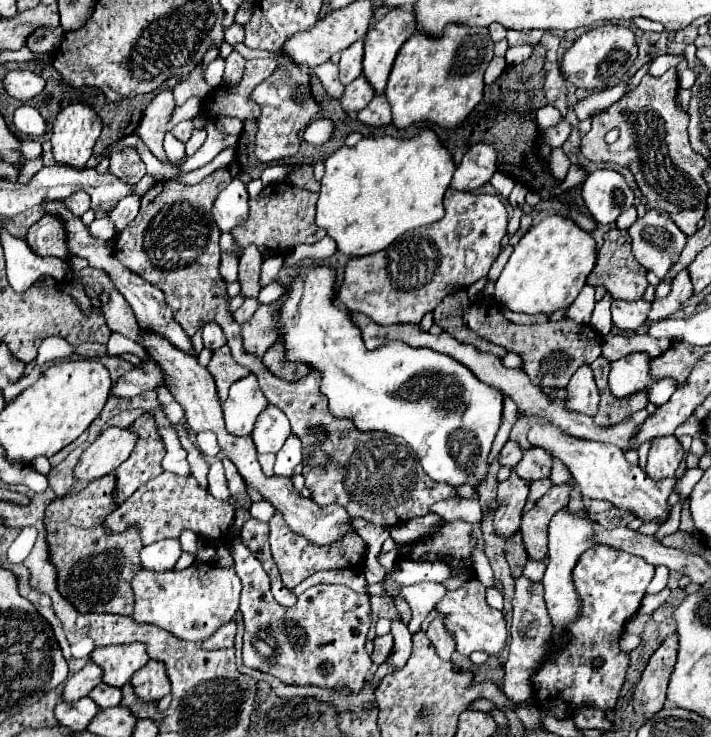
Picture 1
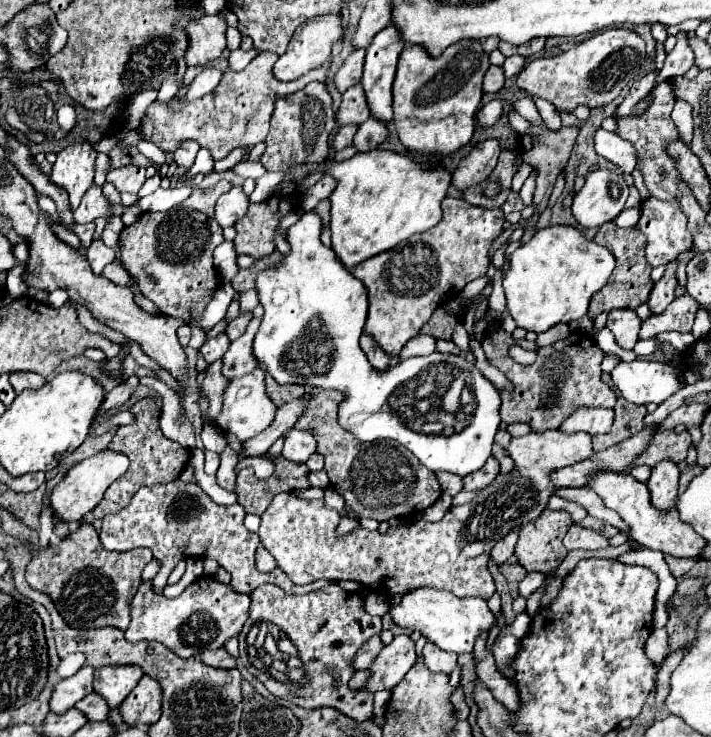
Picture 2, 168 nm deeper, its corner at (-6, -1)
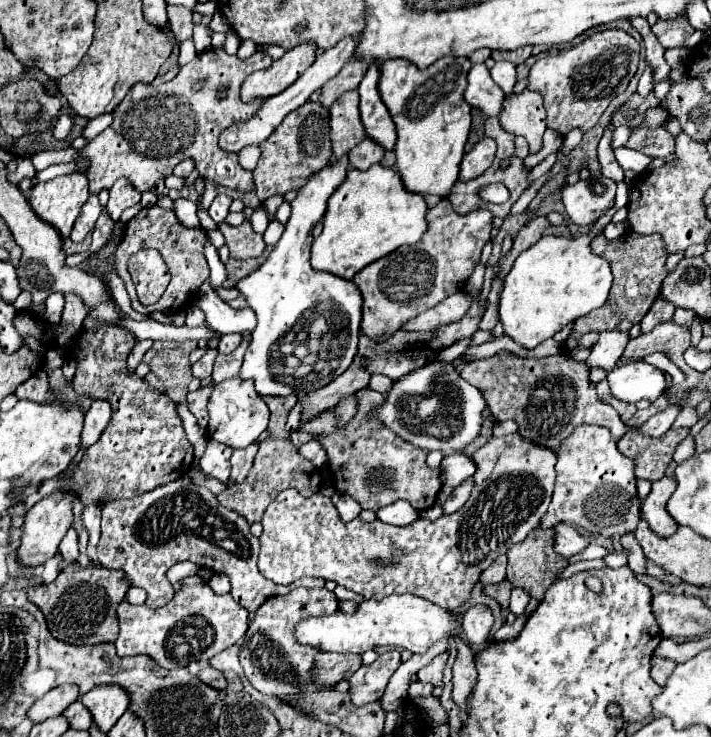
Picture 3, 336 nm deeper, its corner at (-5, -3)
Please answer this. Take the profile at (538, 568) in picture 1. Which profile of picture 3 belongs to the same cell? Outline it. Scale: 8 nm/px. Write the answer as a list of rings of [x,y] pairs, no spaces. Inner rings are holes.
[[[515,587],[513,593],[511,593],[511,605],[509,605],[509,611],[513,611],[515,615],[521,615],[521,613],[525,611],[525,607],[529,605],[529,599],[531,599],[531,597],[529,597],[527,591]]]

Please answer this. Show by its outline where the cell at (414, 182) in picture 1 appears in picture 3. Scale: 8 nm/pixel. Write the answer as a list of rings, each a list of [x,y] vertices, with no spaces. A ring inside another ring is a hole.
[[[381,163],[367,171],[349,169],[345,181],[329,199],[323,233],[313,241],[313,269],[353,279],[359,269],[385,257],[397,247],[417,243],[427,231],[427,209],[425,197],[405,189],[401,175],[395,169],[383,167]]]

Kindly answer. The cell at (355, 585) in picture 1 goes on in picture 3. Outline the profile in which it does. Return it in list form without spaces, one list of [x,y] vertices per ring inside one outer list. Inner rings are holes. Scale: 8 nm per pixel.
[[[187,475],[159,485],[141,497],[119,499],[103,505],[101,541],[97,545],[97,553],[103,567],[123,569],[131,585],[147,591],[145,605],[151,609],[167,605],[175,595],[165,573],[179,561],[193,561],[195,565],[225,573],[231,579],[231,595],[249,613],[255,613],[257,607],[271,595],[283,595],[295,587],[325,587],[323,579],[299,579],[293,585],[277,585],[265,579],[257,569],[259,539],[251,535],[247,519],[231,509],[225,509],[209,489],[193,485]]]

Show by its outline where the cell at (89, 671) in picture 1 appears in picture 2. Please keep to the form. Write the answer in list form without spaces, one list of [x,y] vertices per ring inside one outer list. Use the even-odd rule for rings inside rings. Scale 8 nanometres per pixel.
[[[82,667],[76,675],[56,683],[50,697],[50,711],[56,715],[62,715],[68,709],[72,709],[76,701],[92,693],[92,677],[94,677],[94,669]]]

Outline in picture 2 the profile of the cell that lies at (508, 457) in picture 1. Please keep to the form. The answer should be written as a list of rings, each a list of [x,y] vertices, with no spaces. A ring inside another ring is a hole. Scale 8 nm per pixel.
[[[490,457],[482,469],[478,469],[476,473],[470,473],[468,477],[464,477],[462,491],[478,491],[478,489],[486,487],[488,483],[492,483],[496,479],[498,473],[500,473],[500,465],[498,465],[496,459]]]

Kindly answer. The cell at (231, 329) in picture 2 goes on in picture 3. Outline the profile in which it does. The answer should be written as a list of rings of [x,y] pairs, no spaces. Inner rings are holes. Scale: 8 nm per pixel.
[[[227,333],[227,335],[221,335],[221,341],[219,341],[219,353],[231,353],[239,343],[241,343],[243,335],[241,333]]]

